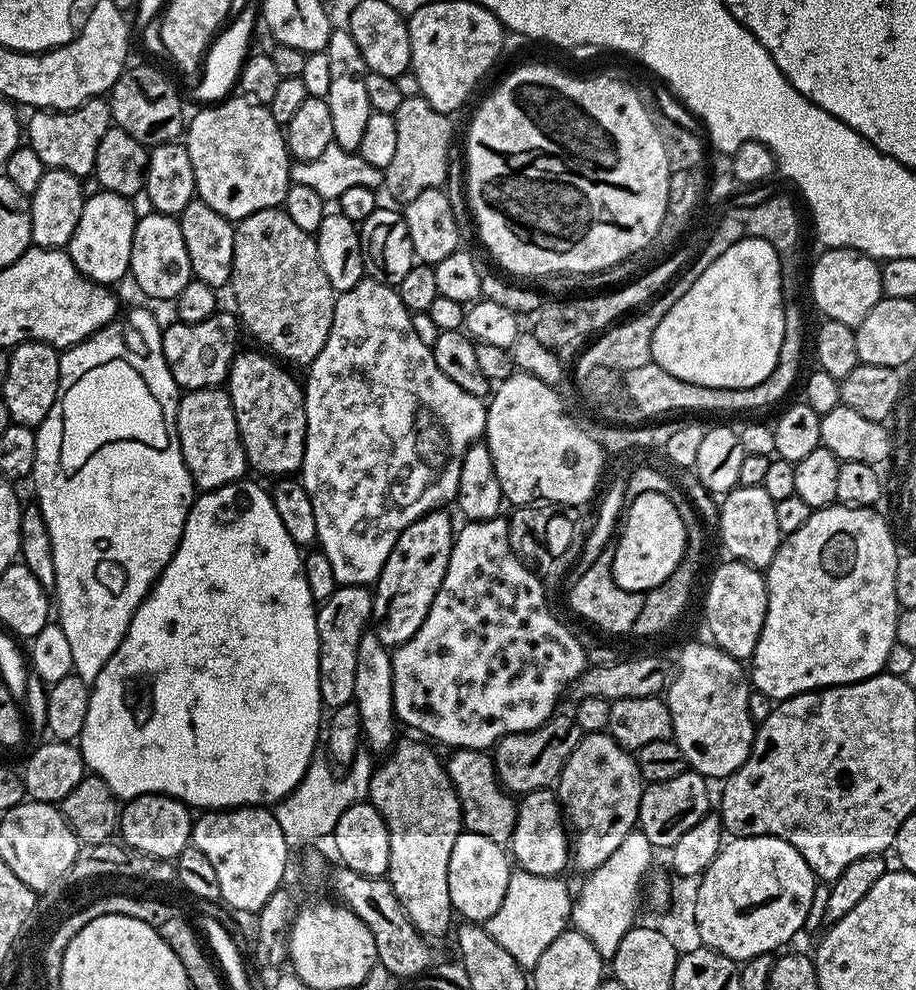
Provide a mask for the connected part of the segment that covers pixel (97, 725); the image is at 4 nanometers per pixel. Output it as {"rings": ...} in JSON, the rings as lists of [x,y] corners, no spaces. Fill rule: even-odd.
{"rings":[[[241,478],[234,484],[227,484],[221,488],[204,490],[197,495],[192,501],[192,508],[188,511],[186,518],[186,526],[184,533],[180,539],[180,545],[176,547],[176,552],[172,556],[172,560],[165,566],[164,572],[160,575],[160,579],[152,585],[151,592],[148,593],[146,599],[138,606],[138,610],[134,614],[134,618],[128,627],[128,633],[122,638],[122,642],[118,646],[118,650],[114,650],[114,654],[110,654],[110,658],[106,662],[106,666],[102,666],[102,670],[98,674],[96,680],[90,684],[90,710],[86,710],[86,726],[82,730],[78,741],[79,755],[84,757],[84,763],[95,775],[101,776],[106,782],[106,786],[112,791],[113,796],[121,801],[127,802],[135,798],[135,796],[145,796],[151,792],[162,792],[165,796],[173,796],[175,800],[181,800],[183,804],[191,806],[196,810],[227,810],[230,808],[246,808],[249,806],[275,806],[281,800],[285,800],[294,789],[298,786],[298,782],[302,782],[302,778],[308,769],[308,763],[314,758],[312,752],[318,748],[318,737],[322,732],[322,716],[320,720],[320,712],[322,713],[322,705],[320,702],[320,691],[318,690],[318,626],[316,625],[316,609],[317,605],[312,604],[312,588],[307,576],[304,575],[304,561],[302,559],[301,549],[290,538],[290,534],[286,534],[286,526],[282,526],[282,518],[278,518],[278,510],[274,510],[274,502],[271,495],[267,491],[264,492],[256,484],[251,484],[248,478]]]}

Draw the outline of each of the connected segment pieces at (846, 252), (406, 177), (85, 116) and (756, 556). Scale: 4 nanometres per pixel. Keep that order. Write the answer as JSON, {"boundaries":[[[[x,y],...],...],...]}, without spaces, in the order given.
{"boundaries":[[[[830,248],[821,251],[812,268],[812,300],[829,320],[853,326],[862,322],[884,296],[881,265],[871,256],[857,254],[853,248]]],[[[423,96],[404,98],[402,106],[398,106],[395,117],[398,143],[390,166],[383,169],[382,188],[397,200],[395,201],[397,205],[403,206],[418,198],[422,190],[445,187],[444,179],[448,176],[448,155],[452,152],[452,124],[445,113],[434,110],[434,106],[430,106],[430,102],[426,102]]],[[[97,98],[87,100],[82,106],[71,108],[68,112],[57,112],[55,110],[36,110],[31,113],[32,117],[26,120],[26,144],[42,158],[45,169],[57,168],[66,170],[70,174],[81,178],[91,177],[96,170],[96,159],[98,158],[98,142],[102,142],[102,134],[113,127],[112,111],[107,99]]],[[[758,485],[734,487],[726,494],[725,500],[720,508],[720,540],[728,551],[727,555],[744,561],[752,568],[767,569],[774,554],[778,554],[782,539],[778,530],[776,501]]]]}

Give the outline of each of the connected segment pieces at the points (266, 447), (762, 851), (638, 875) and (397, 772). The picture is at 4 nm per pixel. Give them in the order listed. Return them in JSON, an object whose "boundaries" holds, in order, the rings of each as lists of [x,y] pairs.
{"boundaries":[[[[237,351],[228,371],[226,391],[232,403],[234,418],[238,422],[240,441],[249,469],[253,473],[256,471],[264,476],[272,476],[271,478],[288,478],[299,473],[304,465],[304,390],[301,381],[296,381],[283,363],[277,362],[263,351],[260,352]]],[[[737,836],[729,839],[704,871],[698,887],[697,924],[703,947],[713,948],[715,952],[726,954],[726,958],[743,962],[791,945],[788,943],[799,934],[800,927],[812,912],[816,887],[816,875],[810,870],[806,858],[802,858],[790,842],[777,836]]],[[[635,828],[613,854],[583,877],[584,882],[578,894],[575,893],[574,896],[569,919],[575,931],[590,938],[600,956],[607,957],[616,953],[622,938],[635,927],[642,880],[652,864],[654,855],[656,854],[652,843],[639,828]]],[[[401,739],[383,757],[384,764],[377,763],[372,773],[368,800],[382,814],[390,834],[390,866],[387,879],[412,925],[426,938],[444,936],[453,927],[454,909],[450,902],[450,850],[460,837],[462,821],[460,818],[460,799],[448,777],[448,770],[443,759],[439,760],[427,743],[419,744],[416,740]]]]}

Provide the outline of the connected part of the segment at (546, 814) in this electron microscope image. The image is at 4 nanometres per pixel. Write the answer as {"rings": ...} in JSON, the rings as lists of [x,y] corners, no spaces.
{"rings":[[[539,788],[519,797],[514,834],[510,841],[510,856],[519,871],[539,876],[560,876],[563,868],[569,867],[570,832],[555,791]]]}

